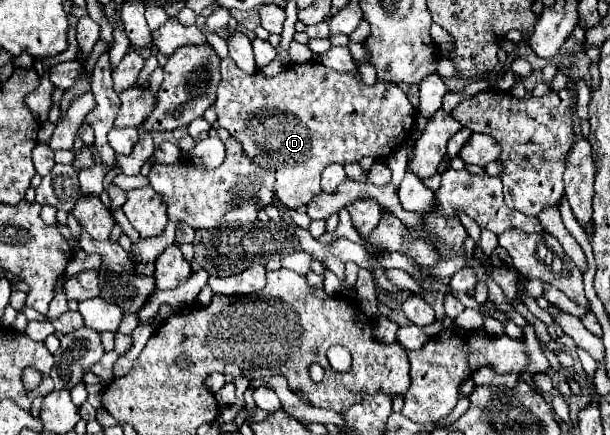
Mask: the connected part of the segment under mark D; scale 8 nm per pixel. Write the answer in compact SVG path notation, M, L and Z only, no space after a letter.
M223 57L221 59L221 83L217 87L217 101L215 101L215 109L217 109L217 123L219 127L225 127L235 139L239 139L239 143L243 143L243 151L247 151L247 155L251 155L251 159L255 159L255 163L259 163L259 167L263 167L265 171L271 171L275 175L275 197L279 203L283 203L285 207L291 209L291 187L319 187L321 183L321 173L329 163L359 163L361 157L387 157L391 155L399 145L403 145L407 141L407 137L413 131L413 123L415 123L415 111L413 105L409 103L407 95L403 89L399 89L395 83L375 83L375 85L365 85L361 81L361 77L357 73L339 73L333 69L323 67L319 61L309 61L303 65L295 65L287 67L285 71L281 71L275 77L265 77L261 71L255 71L251 75L247 75L245 71L239 71L239 67L233 63L231 57Z

